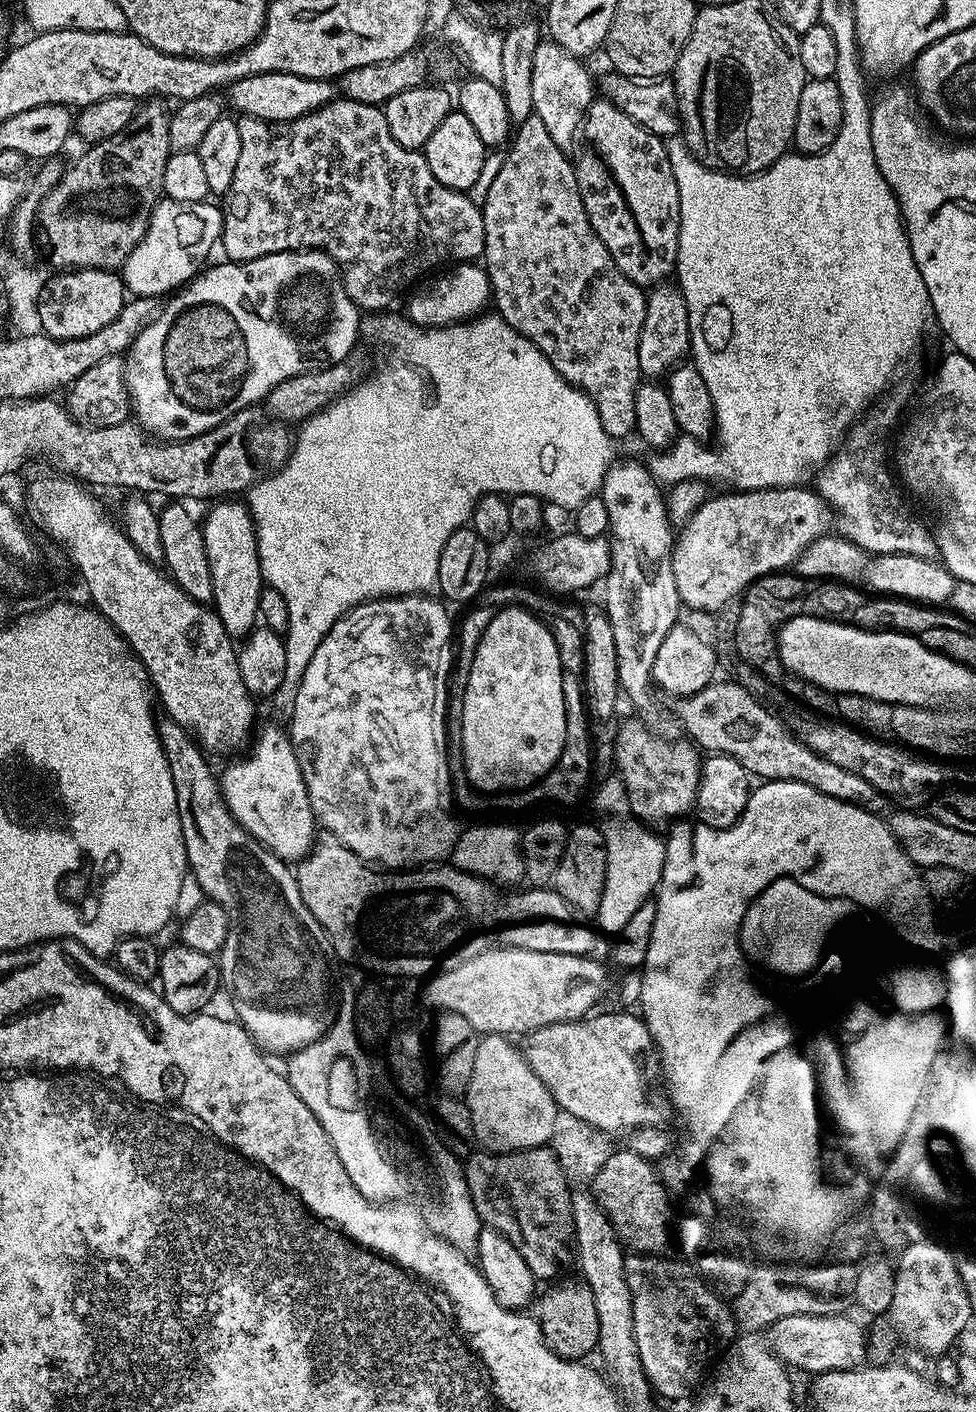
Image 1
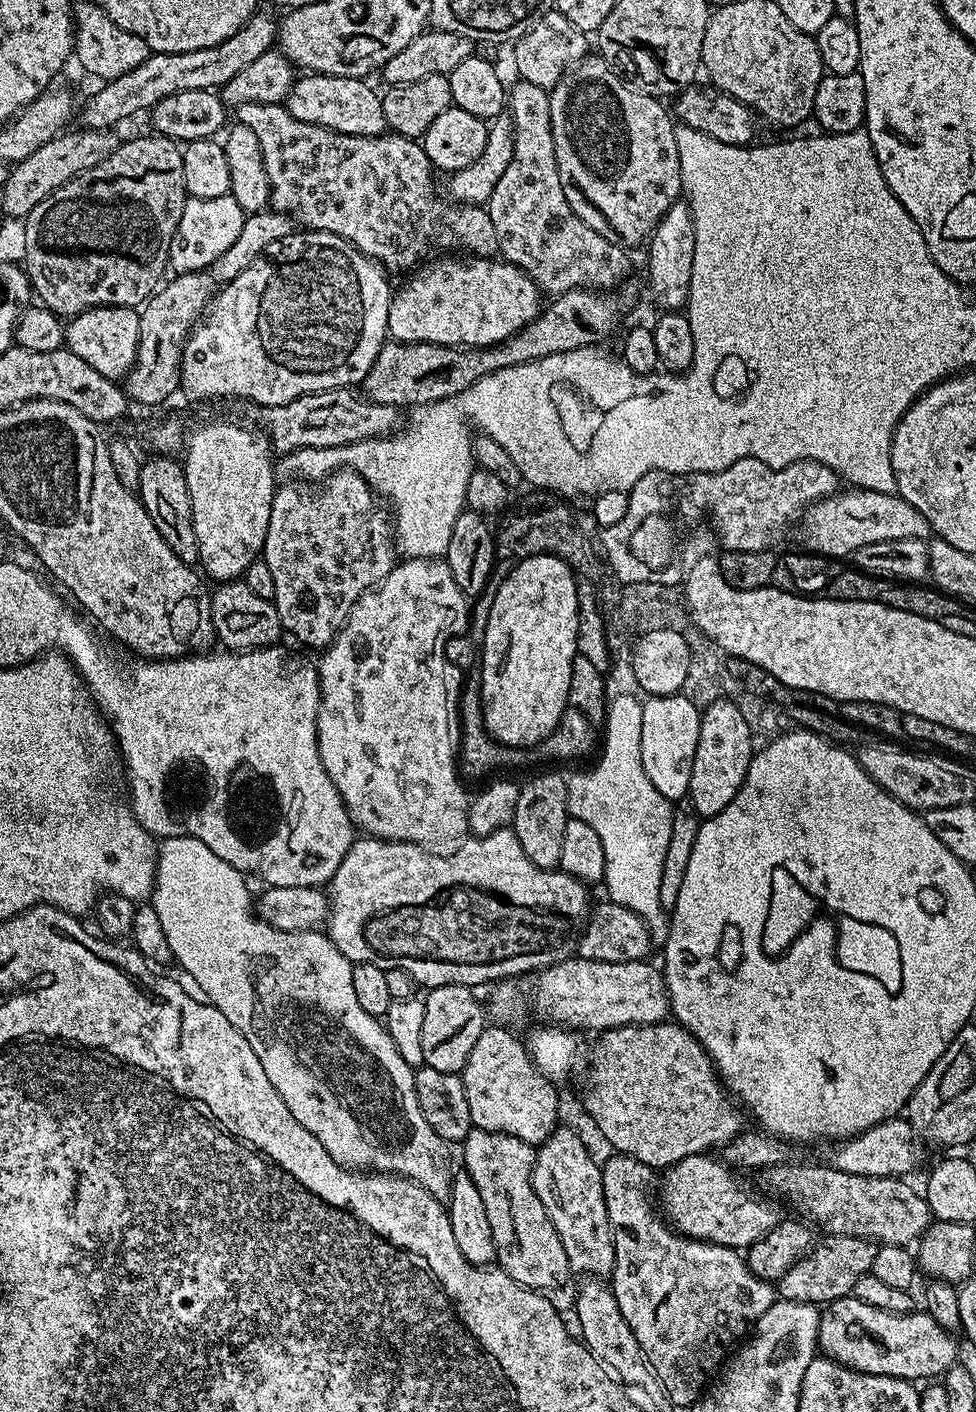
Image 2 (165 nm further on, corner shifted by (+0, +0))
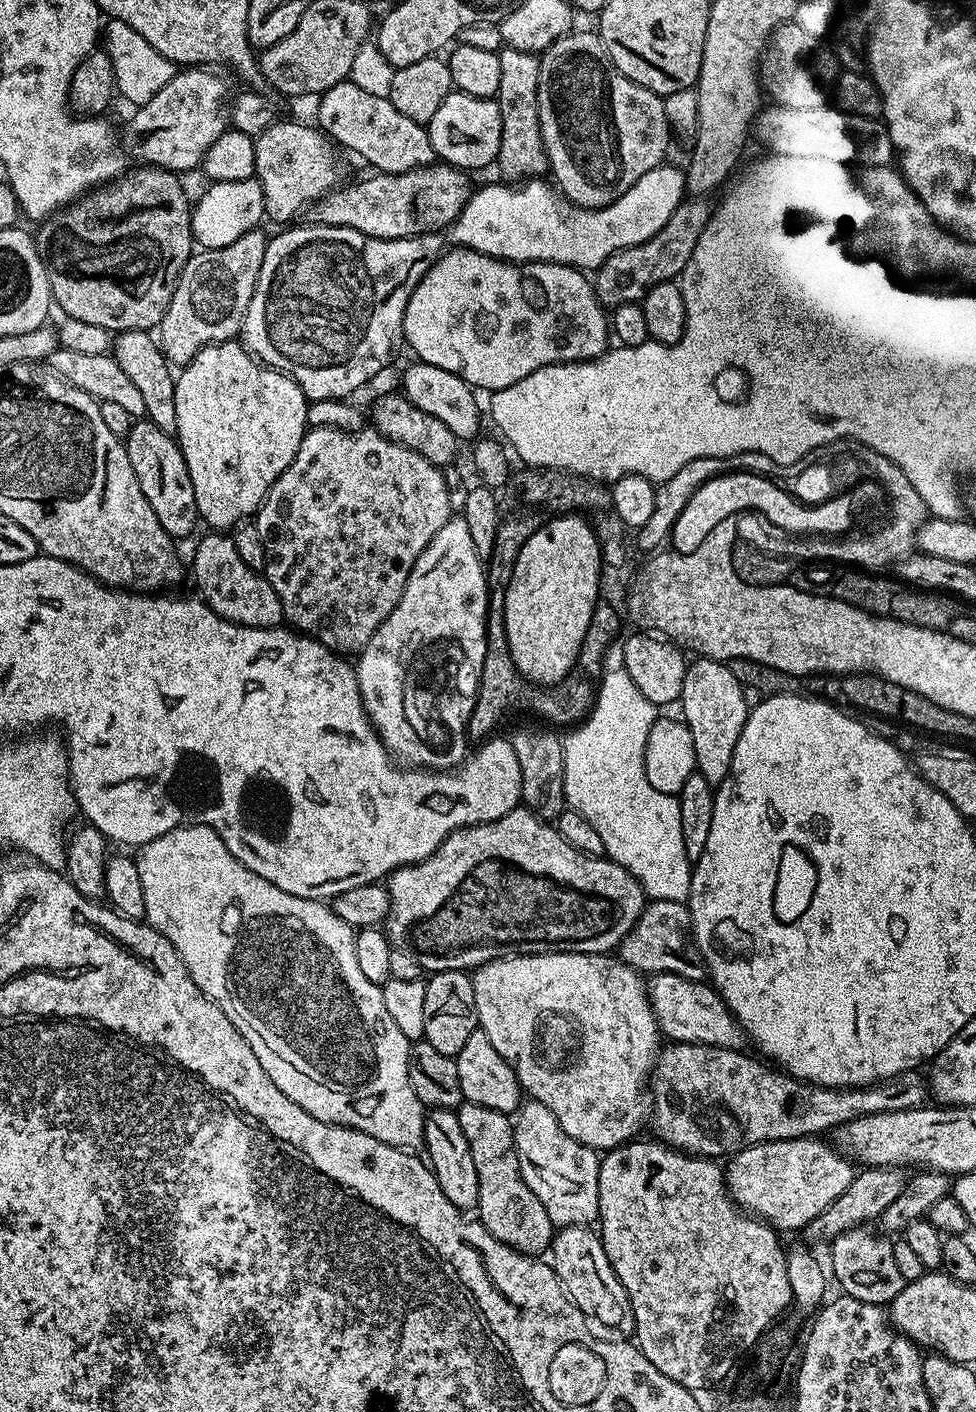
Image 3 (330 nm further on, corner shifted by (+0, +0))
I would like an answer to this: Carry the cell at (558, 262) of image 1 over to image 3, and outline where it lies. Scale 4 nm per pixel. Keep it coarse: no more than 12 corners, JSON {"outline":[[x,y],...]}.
{"outline":[[501,47],[495,167],[505,181],[549,171],[538,122],[540,57]]}

